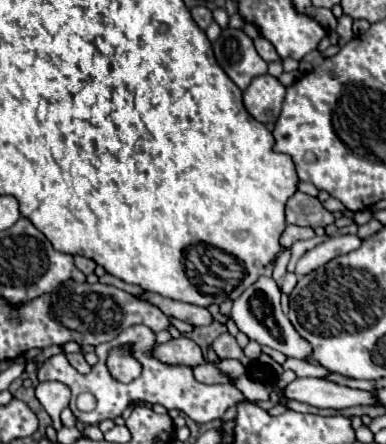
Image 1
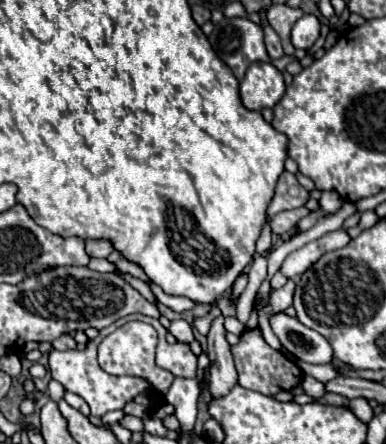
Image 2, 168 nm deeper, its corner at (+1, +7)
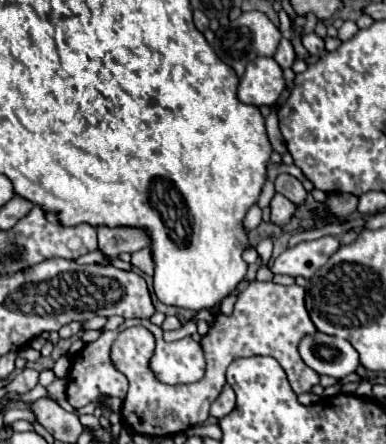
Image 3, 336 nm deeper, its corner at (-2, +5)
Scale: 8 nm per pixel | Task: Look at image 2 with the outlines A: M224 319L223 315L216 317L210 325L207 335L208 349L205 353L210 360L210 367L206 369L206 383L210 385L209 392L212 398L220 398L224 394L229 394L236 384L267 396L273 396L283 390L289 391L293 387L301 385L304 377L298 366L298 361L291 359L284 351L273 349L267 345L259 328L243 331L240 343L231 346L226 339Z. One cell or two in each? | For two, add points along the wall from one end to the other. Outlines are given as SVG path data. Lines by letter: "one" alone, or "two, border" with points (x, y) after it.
A: two, border (231, 346), (231, 354), (239, 383)

